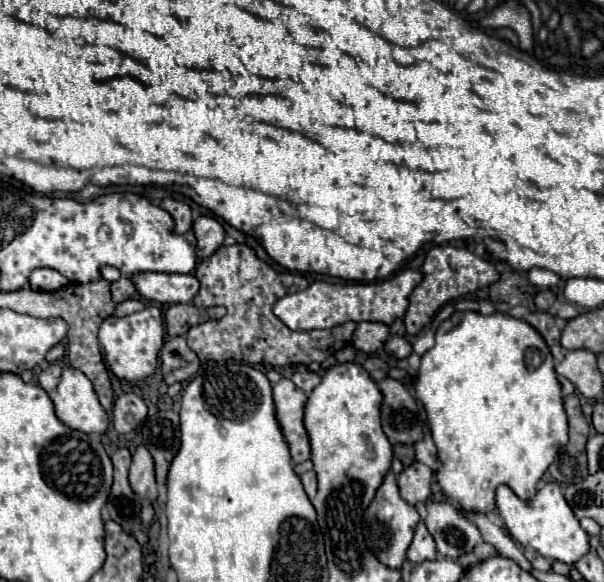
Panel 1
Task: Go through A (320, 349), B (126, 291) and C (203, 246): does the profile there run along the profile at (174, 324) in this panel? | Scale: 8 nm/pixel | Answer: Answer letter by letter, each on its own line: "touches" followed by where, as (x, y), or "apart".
A: touches (197, 324)
B: apart
C: apart

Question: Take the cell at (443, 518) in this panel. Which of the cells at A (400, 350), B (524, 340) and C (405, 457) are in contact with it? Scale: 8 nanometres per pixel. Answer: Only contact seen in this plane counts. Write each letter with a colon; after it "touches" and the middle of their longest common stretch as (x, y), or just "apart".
A: apart
B: touches (458, 505)
C: apart

